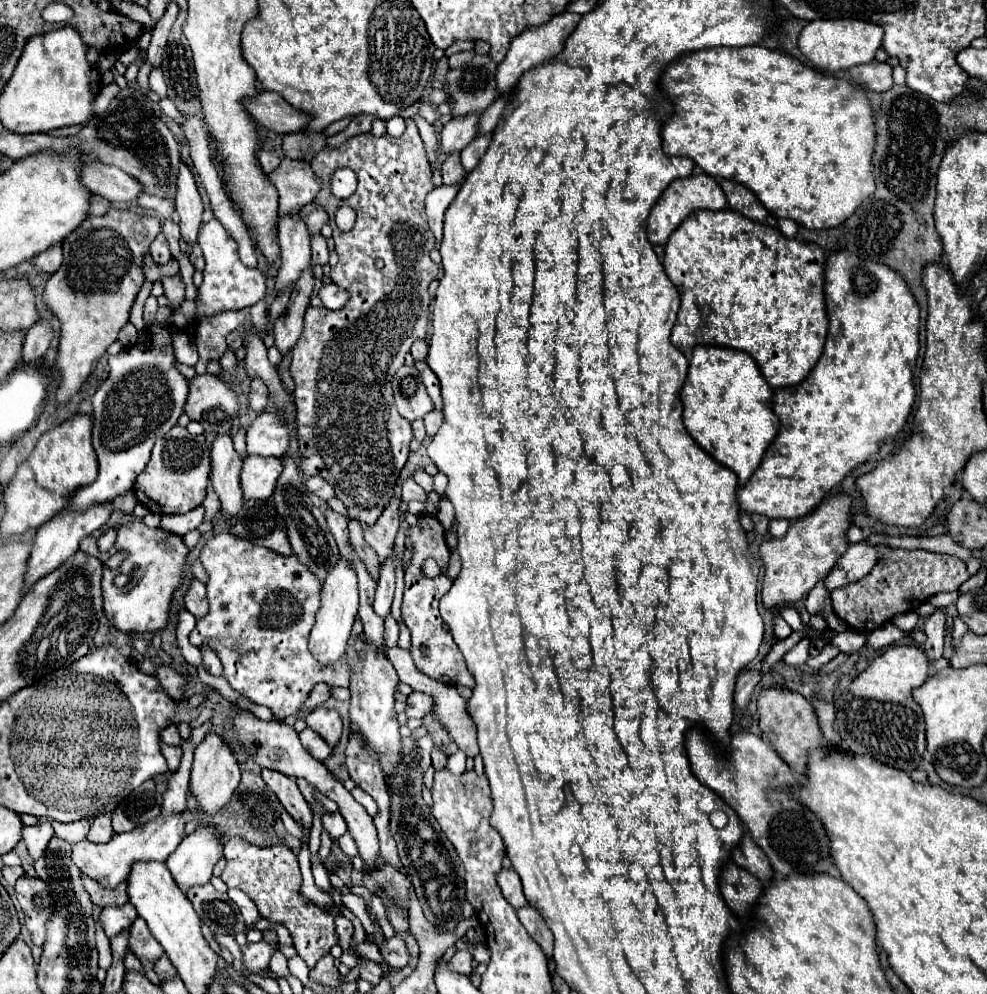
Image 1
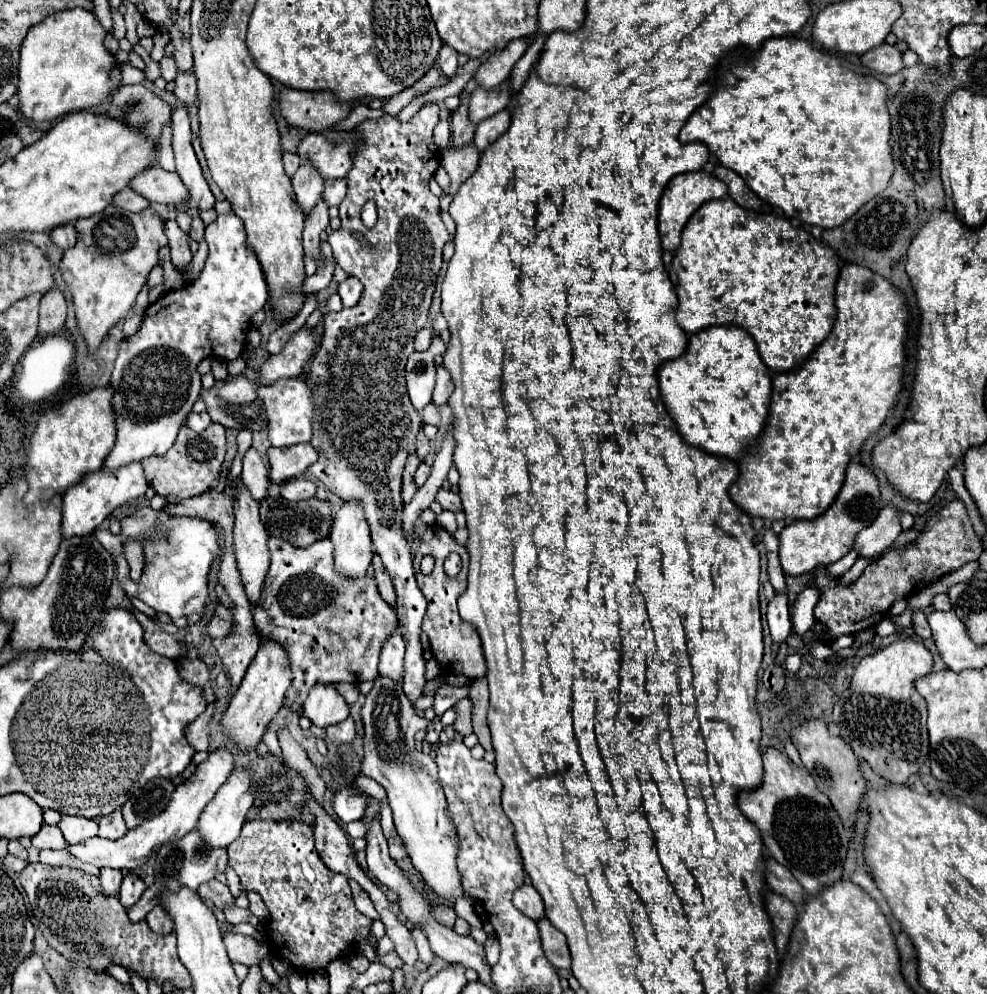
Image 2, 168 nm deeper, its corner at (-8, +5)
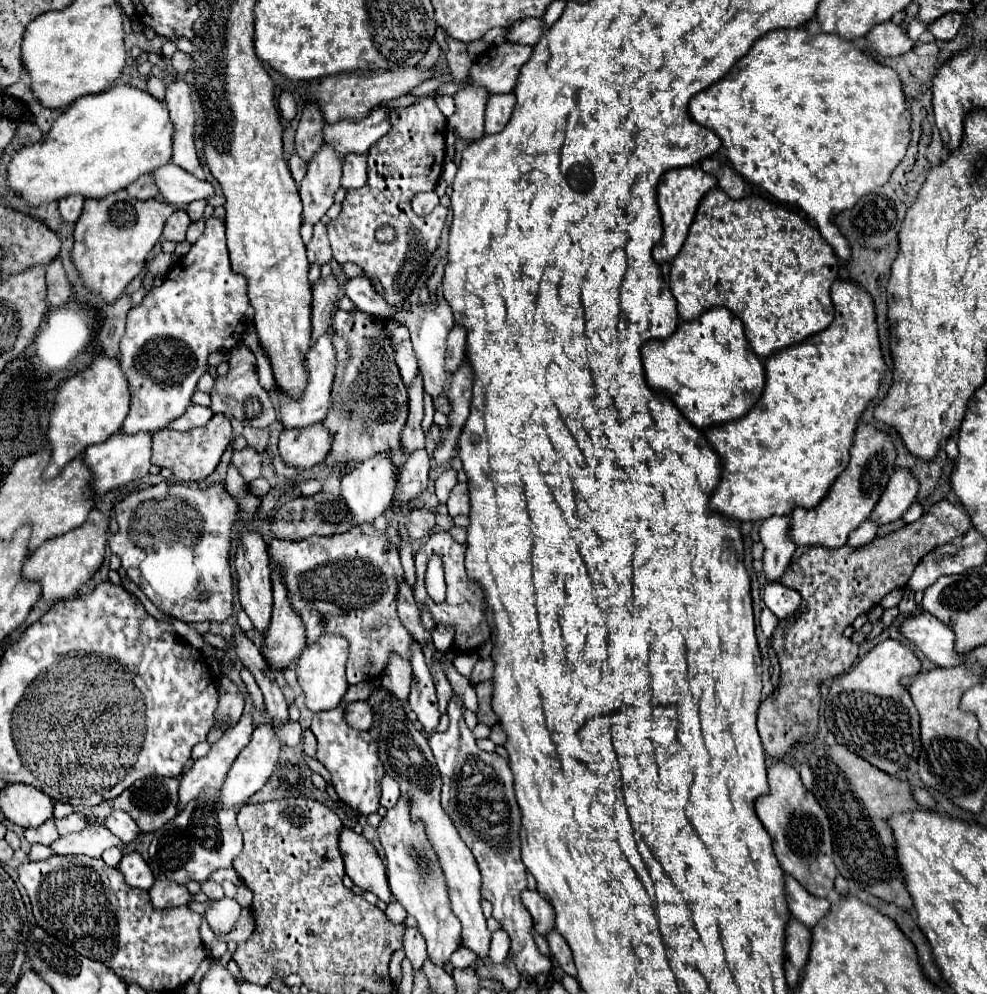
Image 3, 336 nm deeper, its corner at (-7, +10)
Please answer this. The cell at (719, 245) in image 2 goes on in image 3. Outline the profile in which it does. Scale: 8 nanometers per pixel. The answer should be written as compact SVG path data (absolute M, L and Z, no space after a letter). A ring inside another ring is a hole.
M715 187L697 207L685 245L671 263L669 287L677 299L677 311L683 321L695 321L713 307L727 307L743 321L753 351L761 359L767 359L771 353L801 343L829 327L833 321L829 289L837 271L839 261L831 245L821 237L817 227L809 225L809 221L801 219L795 211L763 197L733 201L727 193Z

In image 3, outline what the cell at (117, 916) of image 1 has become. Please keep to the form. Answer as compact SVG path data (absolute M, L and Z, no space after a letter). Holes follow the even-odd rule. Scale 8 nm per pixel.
M137 851L123 855L123 859L119 863L119 871L123 873L125 883L131 885L131 887L149 891L153 887L153 883L155 883L149 865L143 861L143 857Z

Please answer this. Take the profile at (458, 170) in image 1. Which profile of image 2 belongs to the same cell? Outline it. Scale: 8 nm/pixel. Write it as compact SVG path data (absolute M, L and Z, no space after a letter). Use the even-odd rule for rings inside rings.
M462 96L460 106L452 114L452 148L466 146L474 138L476 124L472 124L468 118L468 102L470 102L470 96Z

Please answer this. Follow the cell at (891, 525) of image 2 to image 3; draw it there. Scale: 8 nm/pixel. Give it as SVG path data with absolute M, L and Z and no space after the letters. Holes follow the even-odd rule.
M903 469L895 471L869 519L877 525L887 525L891 521L901 519L903 513L909 509L909 505L915 501L915 495L917 481L913 479L913 475Z

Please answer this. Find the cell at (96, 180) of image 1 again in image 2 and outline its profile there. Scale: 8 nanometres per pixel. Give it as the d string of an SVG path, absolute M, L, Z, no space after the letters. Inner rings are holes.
M154 164L154 166L146 168L142 174L138 174L130 182L130 188L136 190L138 194L142 194L150 202L168 204L168 206L182 204L190 198L188 188L180 180L180 176L176 172L164 170L158 164Z

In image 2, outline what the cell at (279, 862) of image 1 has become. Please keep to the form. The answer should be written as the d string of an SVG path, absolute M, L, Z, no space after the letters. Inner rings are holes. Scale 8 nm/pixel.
M248 820L242 826L240 838L228 846L228 866L238 874L246 890L254 890L262 896L266 908L270 910L270 920L266 924L266 934L272 944L272 954L286 960L294 968L306 972L324 972L330 962L342 954L352 954L362 942L368 942L374 950L378 940L370 934L372 918L360 914L354 906L348 878L326 868L314 846L314 828L306 822L284 820Z

